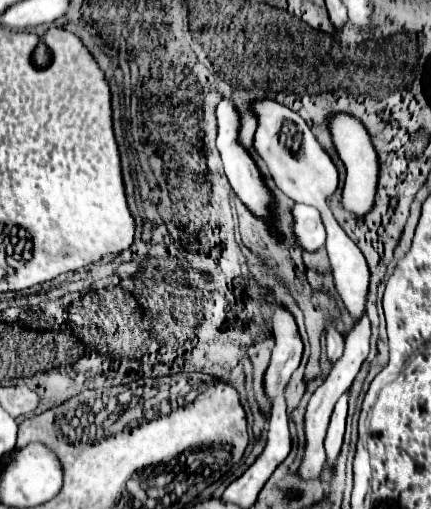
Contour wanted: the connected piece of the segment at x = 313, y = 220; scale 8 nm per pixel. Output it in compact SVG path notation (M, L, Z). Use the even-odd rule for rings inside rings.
M294 203L290 211L294 219L292 229L294 229L296 245L308 253L314 253L316 249L320 249L326 241L326 231L324 231L324 223L318 209L310 205Z

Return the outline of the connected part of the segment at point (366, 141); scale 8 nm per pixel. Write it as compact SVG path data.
M330 113L328 129L330 129L332 143L336 147L336 153L346 167L346 181L344 181L344 189L342 189L342 207L348 213L352 213L356 219L364 219L374 207L376 189L378 189L380 165L378 165L376 147L370 139L368 129L364 127L364 123L350 113Z

